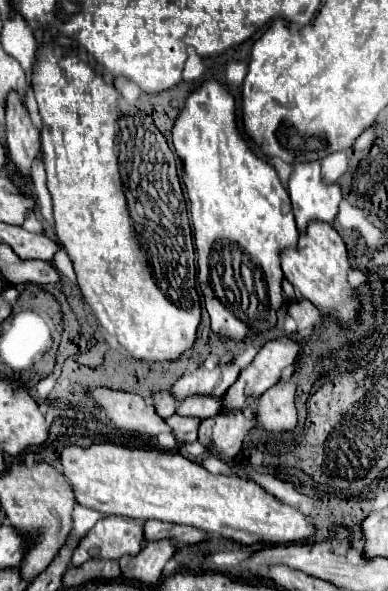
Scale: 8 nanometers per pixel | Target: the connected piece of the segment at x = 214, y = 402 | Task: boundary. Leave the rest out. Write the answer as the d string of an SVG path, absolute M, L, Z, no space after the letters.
M196 394L196 396L188 396L180 402L178 406L178 414L184 414L184 416L196 416L200 420L206 420L214 414L220 412L222 408L222 396L204 396L204 394Z

